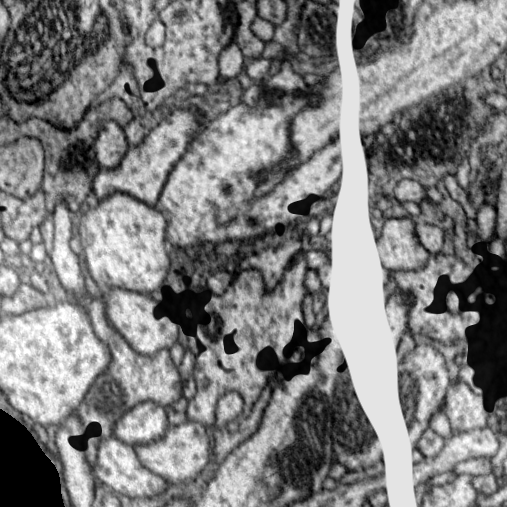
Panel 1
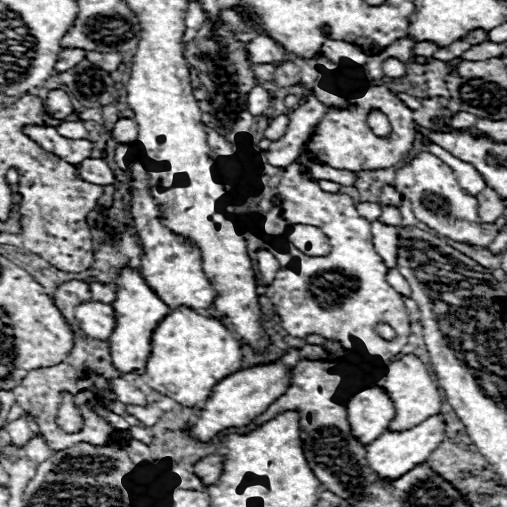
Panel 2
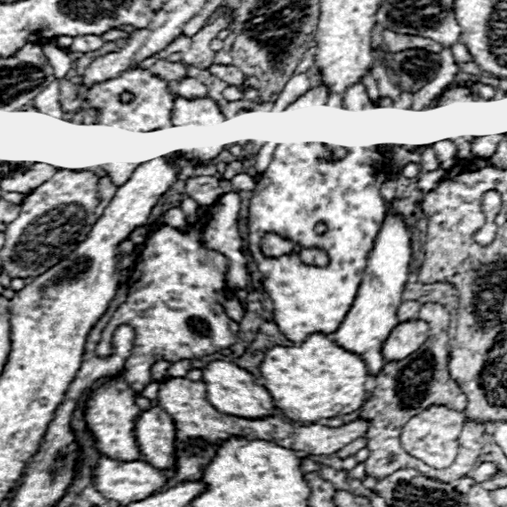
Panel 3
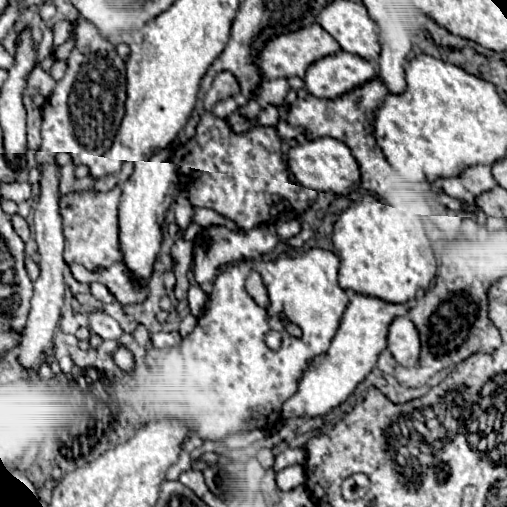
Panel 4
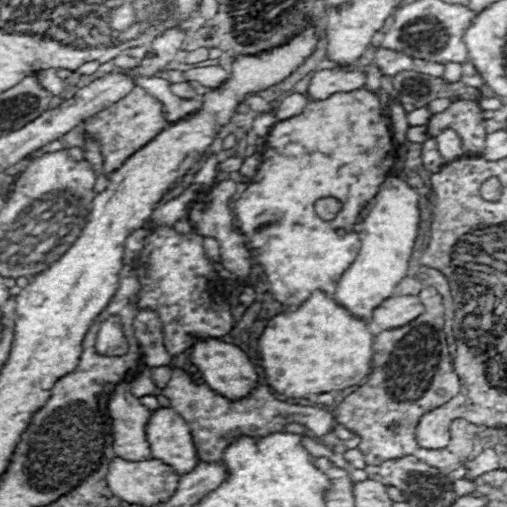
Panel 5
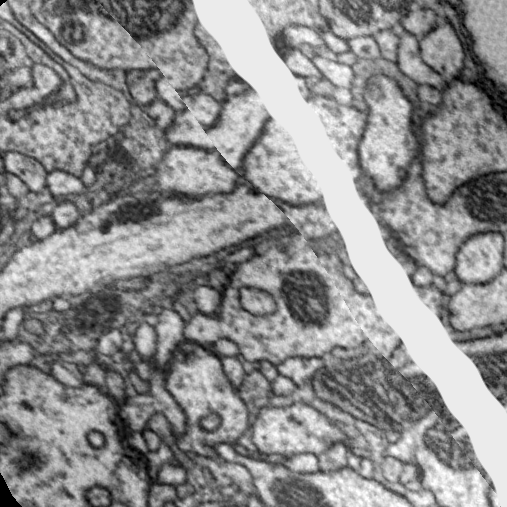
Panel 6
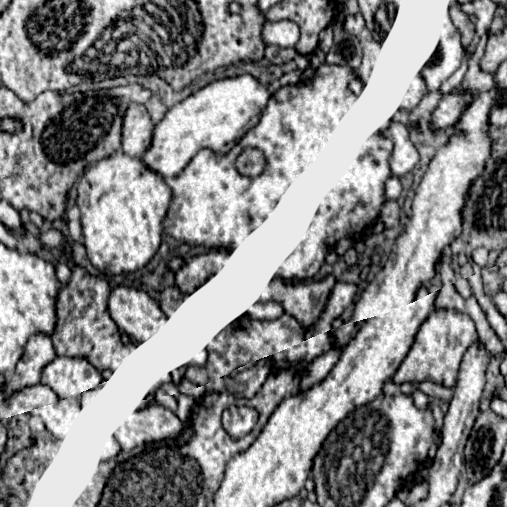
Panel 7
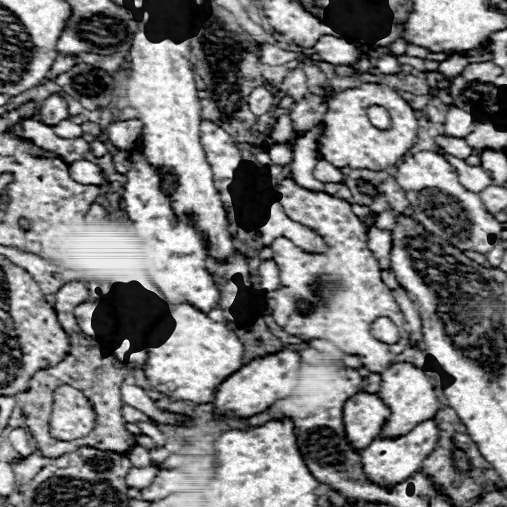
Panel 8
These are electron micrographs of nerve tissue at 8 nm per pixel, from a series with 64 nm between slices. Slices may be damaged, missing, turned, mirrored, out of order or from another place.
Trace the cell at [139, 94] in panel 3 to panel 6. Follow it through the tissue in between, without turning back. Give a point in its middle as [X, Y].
[197, 381]

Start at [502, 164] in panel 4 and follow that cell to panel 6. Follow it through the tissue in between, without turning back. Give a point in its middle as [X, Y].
[441, 48]

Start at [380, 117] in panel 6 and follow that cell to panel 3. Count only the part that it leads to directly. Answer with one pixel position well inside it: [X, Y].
[232, 391]

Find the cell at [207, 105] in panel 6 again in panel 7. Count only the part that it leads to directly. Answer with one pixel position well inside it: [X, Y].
[138, 128]

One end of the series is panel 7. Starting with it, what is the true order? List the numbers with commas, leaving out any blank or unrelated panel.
7, 5, 4, 3, 1, 8, 2, 6

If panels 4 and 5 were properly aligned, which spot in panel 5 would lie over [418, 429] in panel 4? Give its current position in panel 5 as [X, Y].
[481, 275]

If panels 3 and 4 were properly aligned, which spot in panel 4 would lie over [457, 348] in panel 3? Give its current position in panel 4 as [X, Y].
[451, 377]

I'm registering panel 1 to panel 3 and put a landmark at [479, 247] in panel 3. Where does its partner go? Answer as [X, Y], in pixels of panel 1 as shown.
[149, 44]

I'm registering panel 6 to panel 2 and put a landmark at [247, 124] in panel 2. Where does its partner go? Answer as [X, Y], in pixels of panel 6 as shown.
[122, 321]

